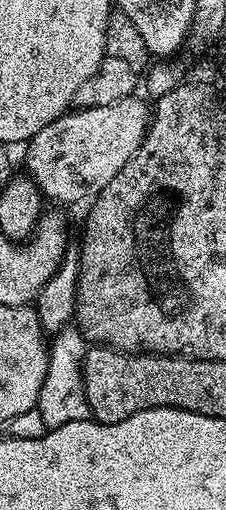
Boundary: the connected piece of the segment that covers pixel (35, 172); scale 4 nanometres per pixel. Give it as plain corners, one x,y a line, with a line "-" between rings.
124,97
107,107
66,111
27,142
27,176
37,184
42,198
73,205
103,191
103,187
123,171
135,151
139,151
151,124
150,114
147,109
145,113
139,97

